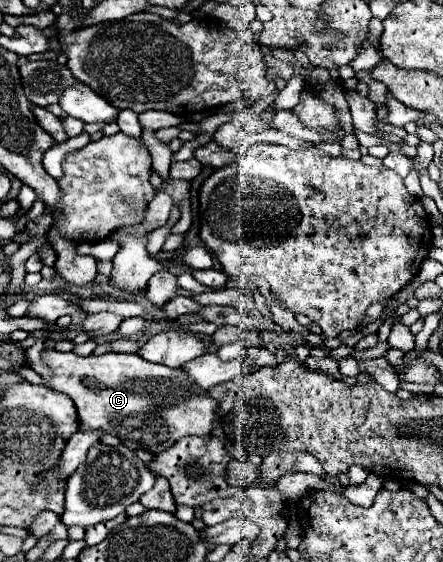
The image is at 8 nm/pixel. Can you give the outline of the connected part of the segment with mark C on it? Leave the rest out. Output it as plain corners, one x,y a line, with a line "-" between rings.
44,348
40,356
54,372
44,384
74,400
80,424
118,436
130,450
142,448
156,454
174,446
184,436
208,436
212,430
218,402
194,386
180,368
152,364
138,354
78,356

